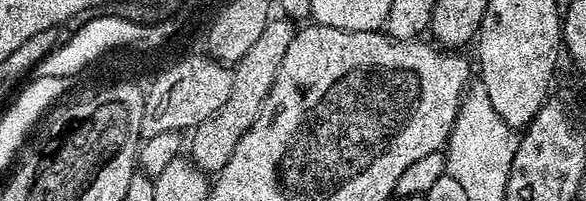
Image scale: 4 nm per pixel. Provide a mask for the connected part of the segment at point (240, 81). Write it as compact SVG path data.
M287 18L268 19L260 38L249 47L247 53L234 65L233 90L229 90L229 98L225 98L225 106L217 110L205 123L194 129L191 140L190 159L201 171L217 174L229 162L235 152L237 142L253 126L273 82L277 78L277 70L281 70L281 58L285 58L285 50L289 50L289 42L293 42L297 31L296 25Z

